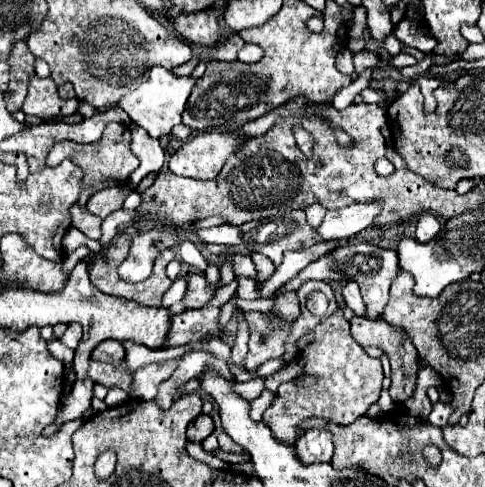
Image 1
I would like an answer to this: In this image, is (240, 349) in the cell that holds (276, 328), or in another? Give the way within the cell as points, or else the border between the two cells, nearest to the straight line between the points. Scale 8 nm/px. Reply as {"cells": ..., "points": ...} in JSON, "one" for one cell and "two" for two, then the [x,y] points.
{"cells":"two","points":[[244,312],[244,321],[250,326],[249,331],[251,333],[249,353],[243,359],[244,370]]}

